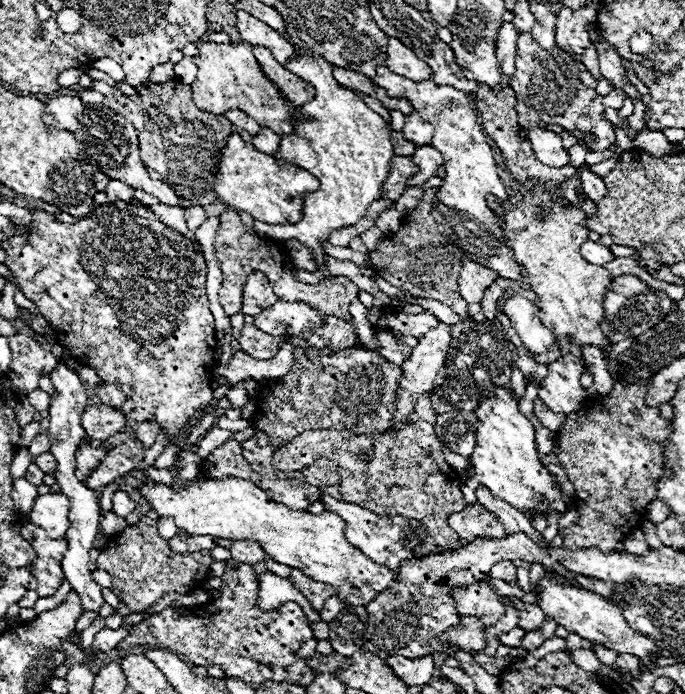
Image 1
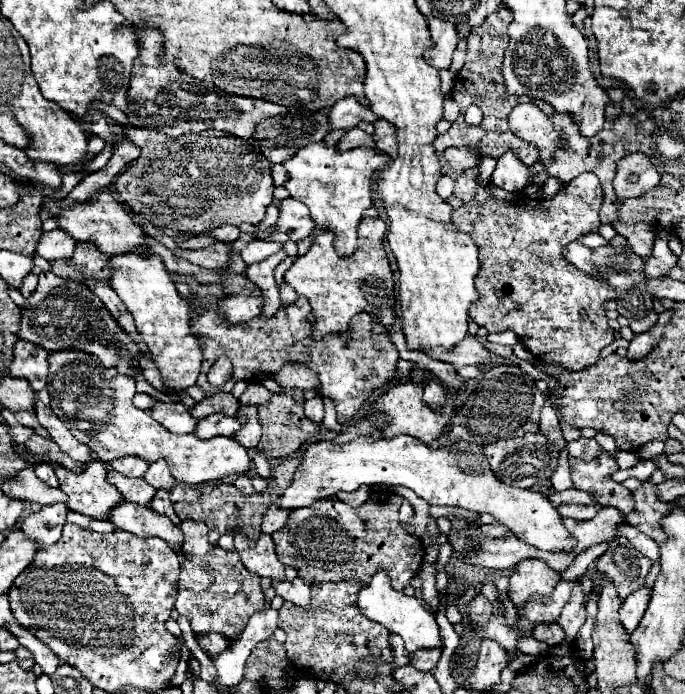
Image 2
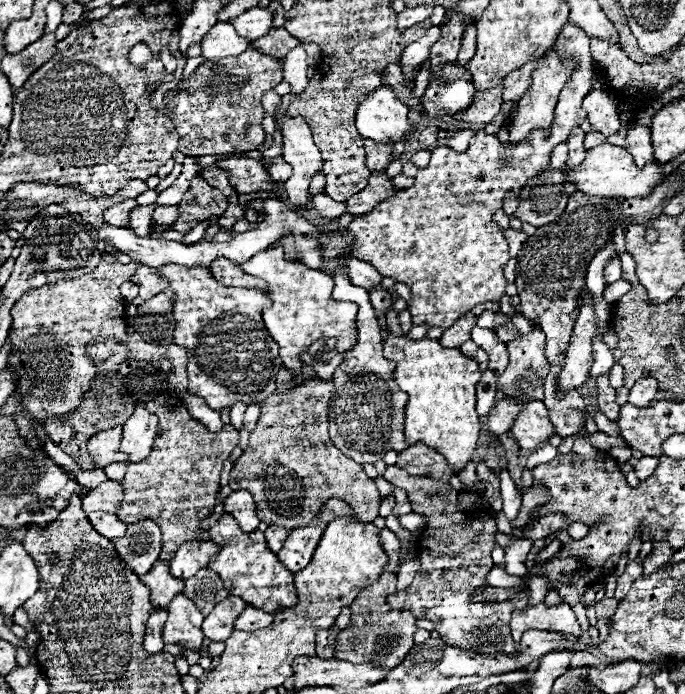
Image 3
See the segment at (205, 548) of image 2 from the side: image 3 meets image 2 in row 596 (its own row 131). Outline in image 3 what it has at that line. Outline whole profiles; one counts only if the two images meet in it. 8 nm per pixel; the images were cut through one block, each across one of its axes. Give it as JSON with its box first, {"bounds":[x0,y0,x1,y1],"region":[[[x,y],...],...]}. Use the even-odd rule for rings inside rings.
{"bounds":[166,44,284,156],"region":[[[252,44],[248,50],[236,58],[222,60],[204,60],[190,80],[184,82],[180,94],[176,94],[166,106],[174,116],[174,126],[180,136],[178,150],[186,156],[208,156],[208,154],[228,154],[228,152],[250,152],[262,146],[266,134],[262,130],[262,94],[272,90],[284,80],[284,60],[262,54]]]}

